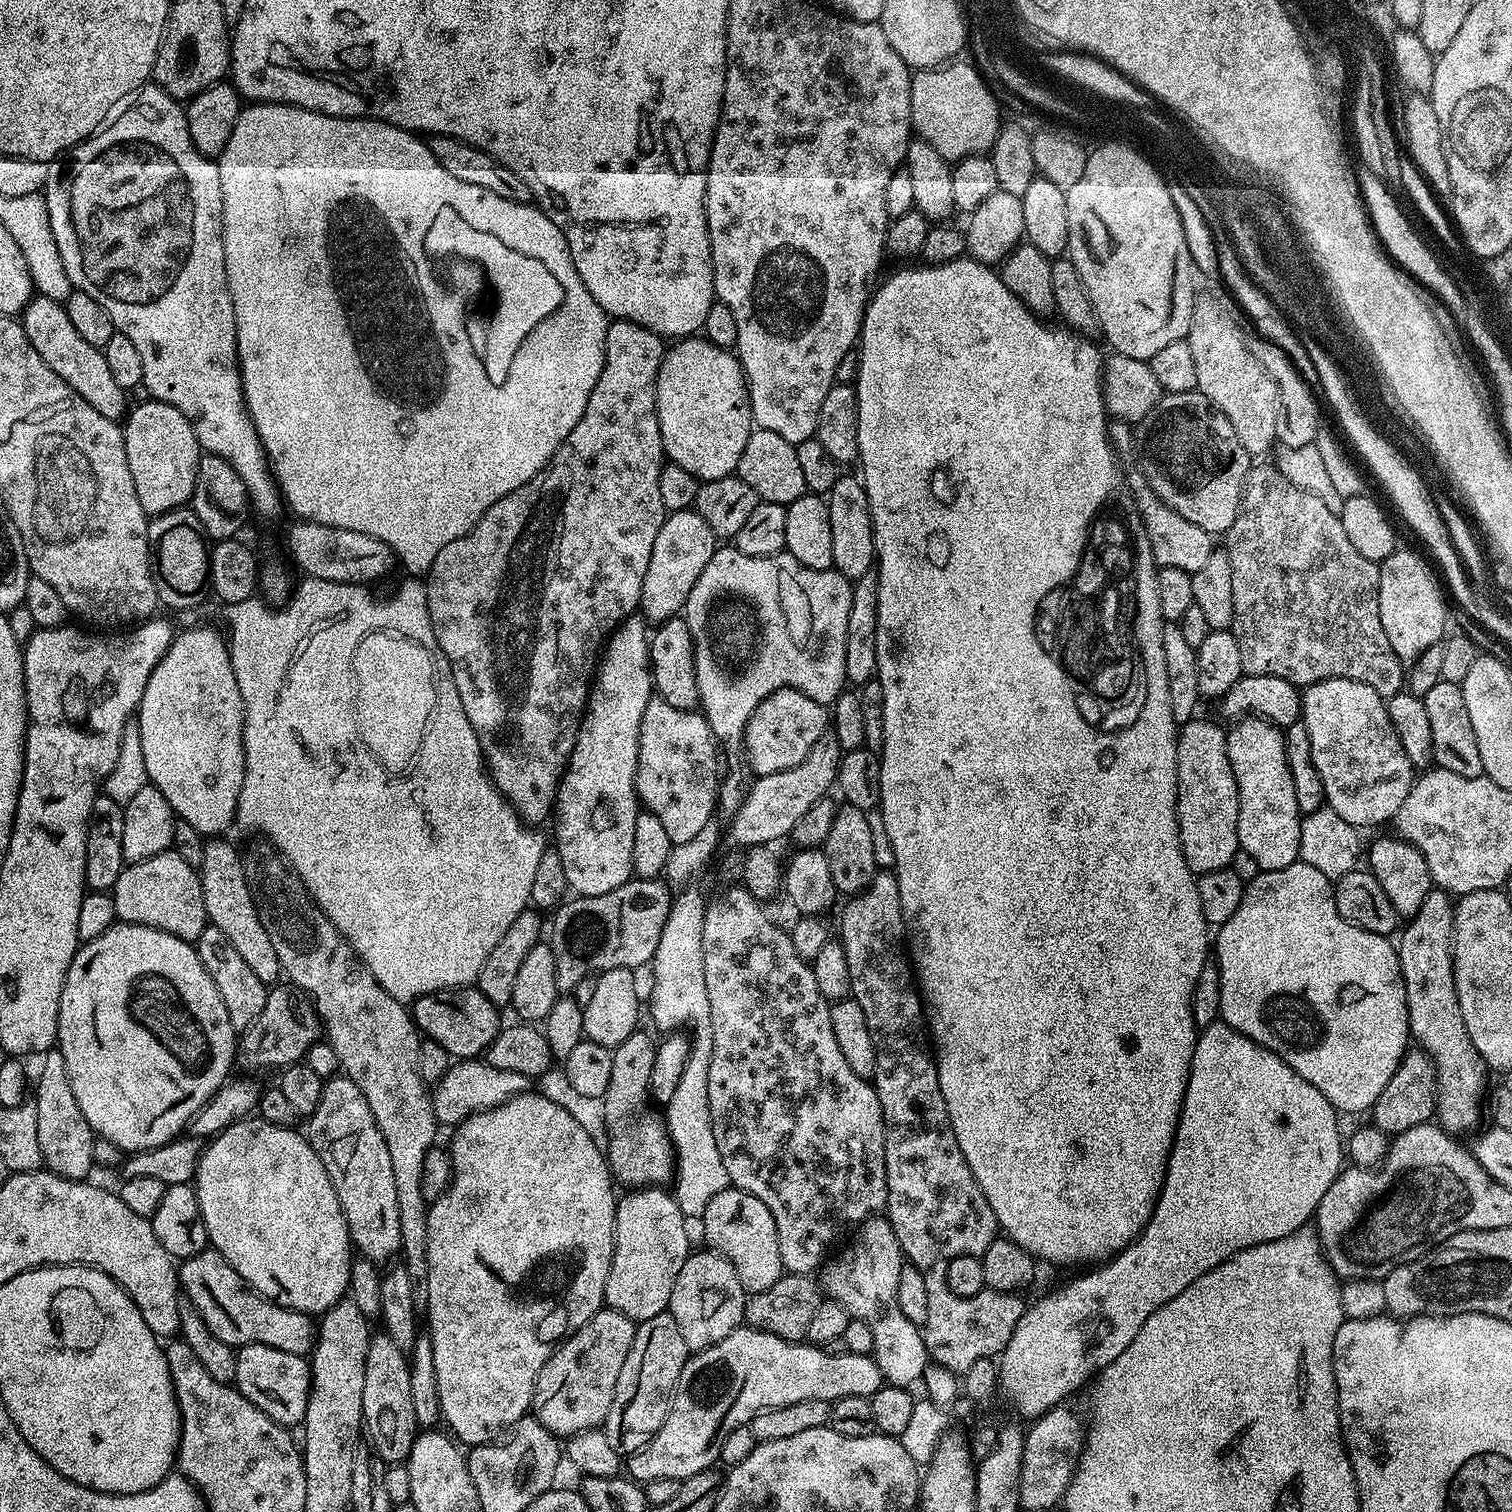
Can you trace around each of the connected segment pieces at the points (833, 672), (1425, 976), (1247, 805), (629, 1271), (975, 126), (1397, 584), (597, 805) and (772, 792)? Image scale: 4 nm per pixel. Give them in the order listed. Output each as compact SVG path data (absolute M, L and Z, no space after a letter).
M720 546L706 562L706 570L698 574L698 582L694 582L694 590L686 598L682 609L682 615L686 626L690 626L692 635L692 653L694 654L694 674L698 682L698 694L700 702L699 711L703 712L704 717L708 719L708 725L713 736L721 745L724 744L732 752L739 753L744 743L744 727L746 722L750 722L750 714L758 706L758 702L765 700L770 694L774 694L783 688L793 688L810 698L814 702L825 706L835 704L840 693L845 691L848 684L848 675L846 674L846 625L850 623L850 602L852 601L853 581L847 580L841 572L832 568L826 570L810 570L798 562L788 551L783 551L777 556L751 556L742 554L735 546Z
M1433 890L1428 893L1426 902L1422 902L1422 906L1418 906L1418 914L1414 914L1407 921L1408 924L1399 933L1400 940L1398 939L1398 951L1400 954L1400 965L1402 966L1402 978L1406 982L1406 1002L1408 1003L1408 1031L1411 1039L1416 1040L1436 1062L1436 1111L1438 1113L1438 1123L1445 1132L1449 1134L1461 1134L1460 1132L1468 1132L1471 1128L1479 1129L1480 1112L1482 1116L1482 1105L1486 1100L1486 1089L1489 1087L1488 1076L1490 1077L1490 1069L1486 1061L1482 1058L1482 1054L1478 1054L1478 1046L1474 1046L1470 1034L1466 1030L1466 1022L1462 1022L1462 1006L1458 1006L1458 994L1456 993L1456 986L1454 984L1454 962L1452 961L1452 935L1454 934L1454 918L1456 917L1454 911L1454 900L1449 893L1443 890Z
M1245 716L1235 726L1227 729L1228 733L1228 757L1230 758L1230 766L1234 770L1234 778L1238 782L1238 842L1240 850L1247 852L1258 862L1261 872L1269 872L1270 870L1282 870L1286 866L1297 863L1300 860L1299 840L1300 840L1300 824L1302 814L1298 810L1298 798L1294 795L1294 778L1290 778L1290 766L1286 760L1286 746L1284 745L1284 733L1277 728L1275 724L1269 720L1262 720L1259 716Z
M660 1186L634 1188L616 1201L616 1229L604 1303L637 1322L668 1312L678 1270L682 1270L690 1255L688 1232L684 1229L686 1218L675 1195L664 1191L668 1190Z
M960 62L917 71L910 86L910 110L915 135L930 142L930 146L934 146L934 150L938 150L938 154L949 162L987 153L1002 123L996 96L980 77L979 70L968 64L956 63Z
M1397 550L1380 564L1378 610L1382 614L1382 630L1386 630L1386 638L1390 638L1394 654L1398 654L1400 663L1405 666L1411 666L1421 654L1430 650L1430 646L1441 643L1446 636L1446 631L1444 632L1444 619L1448 616L1447 610L1444 609L1446 592L1437 573L1435 571L1432 573L1428 569L1429 561L1424 556L1423 558L1416 552Z
M633 614L616 627L607 637L594 672L588 693L588 703L576 735L576 745L560 787L556 789L556 844L554 851L562 858L569 889L578 896L606 894L627 880L633 879L634 822L638 811L636 799L636 759L640 723L646 706L654 695L654 685L648 658L650 628L643 615Z
M832 731L822 734L814 746L810 746L810 754L802 758L802 762L790 770L778 770L778 774L756 776L747 785L742 806L727 821L722 840L726 845L739 850L747 850L754 844L772 844L787 837L797 822L818 800L829 795L836 782L837 768L842 753L838 746L838 738Z

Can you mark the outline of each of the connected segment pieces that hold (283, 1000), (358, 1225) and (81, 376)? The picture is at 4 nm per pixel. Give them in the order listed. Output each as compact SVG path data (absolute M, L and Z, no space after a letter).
M287 982L277 983L268 993L262 1014L254 1018L249 1028L243 1029L242 1039L238 1044L239 1067L241 1064L252 1072L259 1068L283 1070L290 1064L303 1061L310 1045L315 1044L321 1036L322 1025L311 999Z
M337 1074L325 1079L322 1098L307 1124L308 1143L318 1154L322 1166L326 1166L326 1174L331 1178L334 1190L338 1194L338 1202L344 1211L355 1251L363 1259L373 1260L378 1266L383 1265L383 1260L390 1259L392 1255L395 1257L400 1251L402 1226L398 1226L398 1194L394 1190L394 1169L390 1167L390 1150L386 1150L386 1138L382 1138L382 1130L378 1130L374 1114L370 1114L370 1102L366 1102L362 1090L358 1090L358 1086L349 1076Z
M33 295L23 310L22 323L26 338L30 338L42 362L46 362L46 366L50 366L50 370L54 370L54 374L58 374L58 378L62 378L62 382L66 382L79 396L86 398L86 402L90 402L98 414L119 421L129 411L130 403L124 397L127 396L126 389L114 382L103 351L90 346L90 342L85 342L78 330L74 330L70 314L66 314L61 301Z

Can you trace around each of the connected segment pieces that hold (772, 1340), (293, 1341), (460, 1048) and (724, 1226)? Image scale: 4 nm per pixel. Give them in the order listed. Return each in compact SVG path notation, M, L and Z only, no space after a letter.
M741 1326L735 1328L726 1338L722 1338L722 1342L718 1342L714 1346L710 1346L706 1350L689 1355L688 1361L682 1366L682 1374L678 1378L675 1389L672 1394L672 1403L668 1406L666 1414L666 1422L662 1422L662 1426L658 1430L658 1434L649 1444L642 1450L632 1453L627 1461L626 1468L629 1468L631 1479L637 1482L647 1482L654 1478L674 1478L683 1481L692 1475L700 1472L709 1471L720 1458L720 1447L726 1438L726 1434L730 1434L730 1430L738 1430L739 1428L751 1425L752 1419L760 1412L765 1412L771 1408L778 1406L794 1406L794 1402L806 1402L807 1400L841 1400L847 1396L866 1396L871 1398L875 1392L885 1383L884 1375L878 1370L875 1359L871 1355L863 1356L862 1354L854 1354L847 1352L846 1354L826 1354L823 1347L817 1346L811 1342L797 1342L795 1340L783 1340L769 1332L759 1332L756 1328Z
M205 1250L191 1256L179 1265L178 1275L183 1295L192 1299L214 1338L233 1346L274 1346L274 1350L286 1350L286 1354L303 1357L307 1357L316 1345L318 1324L309 1313L283 1308L259 1292L253 1292L220 1252Z
M475 986L444 988L440 992L419 996L411 1001L410 1011L417 1029L427 1039L438 1042L438 1046L453 1058L479 1057L502 1027L501 1009Z
M735 1186L723 1188L714 1194L714 1198L710 1198L710 1206L706 1206L702 1223L704 1240L708 1243L705 1245L732 1263L745 1293L770 1290L770 1286L774 1286L774 1282L785 1275L774 1218L762 1201L754 1198L754 1194L743 1192Z

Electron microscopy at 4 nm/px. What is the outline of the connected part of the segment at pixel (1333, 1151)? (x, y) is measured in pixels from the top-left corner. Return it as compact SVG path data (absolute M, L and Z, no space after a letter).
M1219 1018L1210 1026L1199 1029L1192 1055L1192 1069L1188 1075L1188 1089L1180 1107L1180 1121L1176 1123L1176 1137L1172 1143L1172 1149L1168 1155L1168 1165L1164 1171L1164 1185L1160 1191L1160 1196L1156 1199L1151 1220L1140 1232L1140 1235L1111 1260L1085 1271L1088 1272L1085 1276L1080 1276L1077 1280L1062 1285L1057 1292L1052 1292L1049 1296L1034 1301L1033 1304L1031 1301L1025 1307L1018 1326L1014 1326L1014 1334L1010 1334L1010 1342L998 1357L999 1391L1003 1395L1005 1392L1009 1402L1022 1415L1028 1416L1027 1418L1041 1416L1050 1409L1063 1405L1067 1401L1064 1400L1067 1396L1078 1391L1084 1383L1087 1385L1101 1370L1110 1366L1110 1362L1114 1362L1114 1358L1118 1358L1118 1354L1122 1354L1122 1350L1126 1350L1126 1346L1130 1346L1130 1342L1134 1342L1138 1330L1142 1330L1146 1318L1150 1318L1150 1314L1154 1314L1154 1310L1158 1310L1166 1302L1178 1298L1178 1294L1182 1294L1182 1290L1186 1290L1186 1286L1190 1286L1190 1282L1202 1278L1202 1274L1214 1270L1214 1266L1226 1262L1234 1254L1238 1254L1250 1246L1258 1246L1262 1242L1274 1242L1278 1238L1286 1238L1286 1234L1294 1234L1294 1230L1305 1227L1315 1217L1316 1207L1322 1202L1322 1194L1326 1194L1326 1190L1330 1190L1330 1186L1342 1171L1342 1163L1340 1164L1340 1156L1342 1160L1342 1136L1340 1140L1340 1124L1336 1119L1338 1119L1338 1113L1333 1108L1332 1103L1324 1097L1322 1090L1314 1090L1314 1086L1310 1086L1310 1082L1306 1082L1306 1078L1302 1078L1302 1074L1295 1072L1281 1056L1274 1054L1269 1048L1263 1048L1262 1045L1256 1044Z

